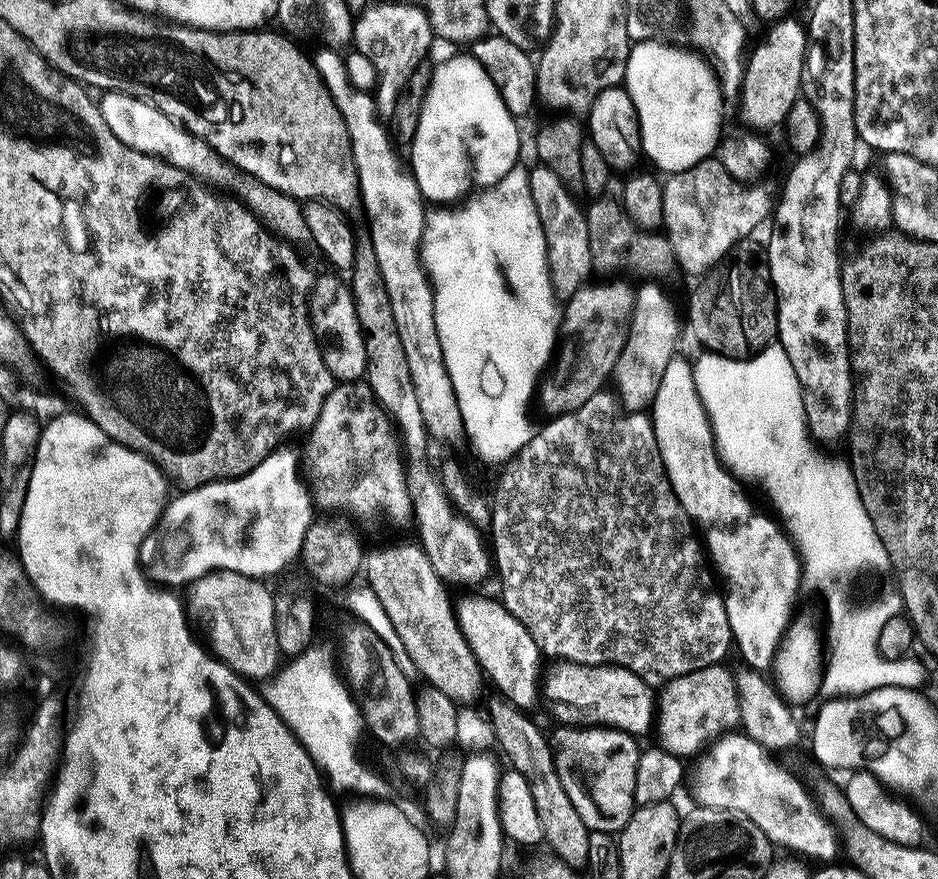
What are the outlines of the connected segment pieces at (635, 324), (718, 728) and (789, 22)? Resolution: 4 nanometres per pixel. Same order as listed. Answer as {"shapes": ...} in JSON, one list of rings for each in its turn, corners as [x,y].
{"shapes":[[[[644,282],[641,288],[635,289],[636,293],[636,305],[632,308],[632,320],[628,324],[628,337],[626,338],[626,346],[622,346],[622,354],[618,354],[618,362],[616,363],[616,370],[614,373],[614,384],[616,380],[616,388],[614,387],[615,395],[618,397],[619,403],[622,405],[625,412],[644,412],[651,409],[652,399],[658,394],[658,386],[662,382],[662,374],[666,374],[666,366],[670,363],[670,358],[677,355],[678,348],[676,348],[676,339],[680,336],[680,324],[676,321],[676,312],[672,309],[672,304],[668,301],[668,296],[659,288],[659,283],[656,282]]],[[[723,663],[711,664],[685,676],[673,676],[658,692],[658,719],[655,731],[660,731],[659,747],[675,756],[692,756],[704,743],[715,741],[740,724],[740,693],[738,680],[724,669]]],[[[793,18],[775,21],[760,44],[752,52],[744,68],[744,89],[740,92],[740,112],[749,129],[772,128],[787,121],[794,102],[801,95],[804,79],[804,53],[808,51],[808,37],[803,23]]]]}

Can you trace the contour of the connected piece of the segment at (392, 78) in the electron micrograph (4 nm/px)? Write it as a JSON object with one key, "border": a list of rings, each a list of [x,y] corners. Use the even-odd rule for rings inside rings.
{"border":[[[369,3],[367,7],[363,9],[355,17],[354,27],[352,29],[352,40],[354,41],[354,46],[366,46],[366,50],[374,50],[374,66],[382,66],[382,68],[390,68],[388,70],[388,74],[386,74],[386,78],[384,78],[384,88],[382,88],[382,104],[376,104],[376,106],[382,106],[382,114],[390,114],[394,110],[394,102],[398,98],[398,94],[401,90],[406,86],[406,82],[410,78],[410,74],[414,74],[414,70],[418,67],[419,64],[425,59],[424,56],[428,52],[428,47],[431,46],[432,40],[434,41],[434,33],[432,31],[432,27],[430,26],[430,22],[428,21],[428,13],[424,11],[423,8],[417,6],[415,3],[412,4],[372,4]]]}

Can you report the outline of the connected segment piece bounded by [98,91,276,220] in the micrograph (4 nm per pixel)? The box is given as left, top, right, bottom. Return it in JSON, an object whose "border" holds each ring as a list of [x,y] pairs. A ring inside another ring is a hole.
{"border":[[[107,91],[103,96],[105,97],[98,103],[98,109],[108,124],[108,128],[123,144],[130,143],[140,152],[157,156],[168,164],[174,165],[175,168],[189,172],[199,179],[205,181],[215,179],[222,185],[232,188],[235,191],[233,193],[241,198],[245,207],[255,213],[258,220],[264,217],[264,212],[268,212],[268,208],[276,208],[276,204],[268,200],[268,186],[260,180],[243,174],[227,160],[223,160],[208,140],[204,141],[203,137],[189,132],[179,123],[174,124],[161,107],[156,108],[141,97],[126,95],[122,92]]]}

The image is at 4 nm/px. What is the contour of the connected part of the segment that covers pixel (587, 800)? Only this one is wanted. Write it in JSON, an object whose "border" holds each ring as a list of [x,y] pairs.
{"border":[[[560,726],[557,729],[556,733],[551,733],[550,740],[554,745],[558,778],[562,778],[562,790],[570,798],[574,810],[578,810],[578,818],[582,818],[584,825],[593,833],[619,833],[620,829],[628,825],[637,807],[634,782],[642,751],[641,745],[636,745],[637,737],[607,726]]]}

